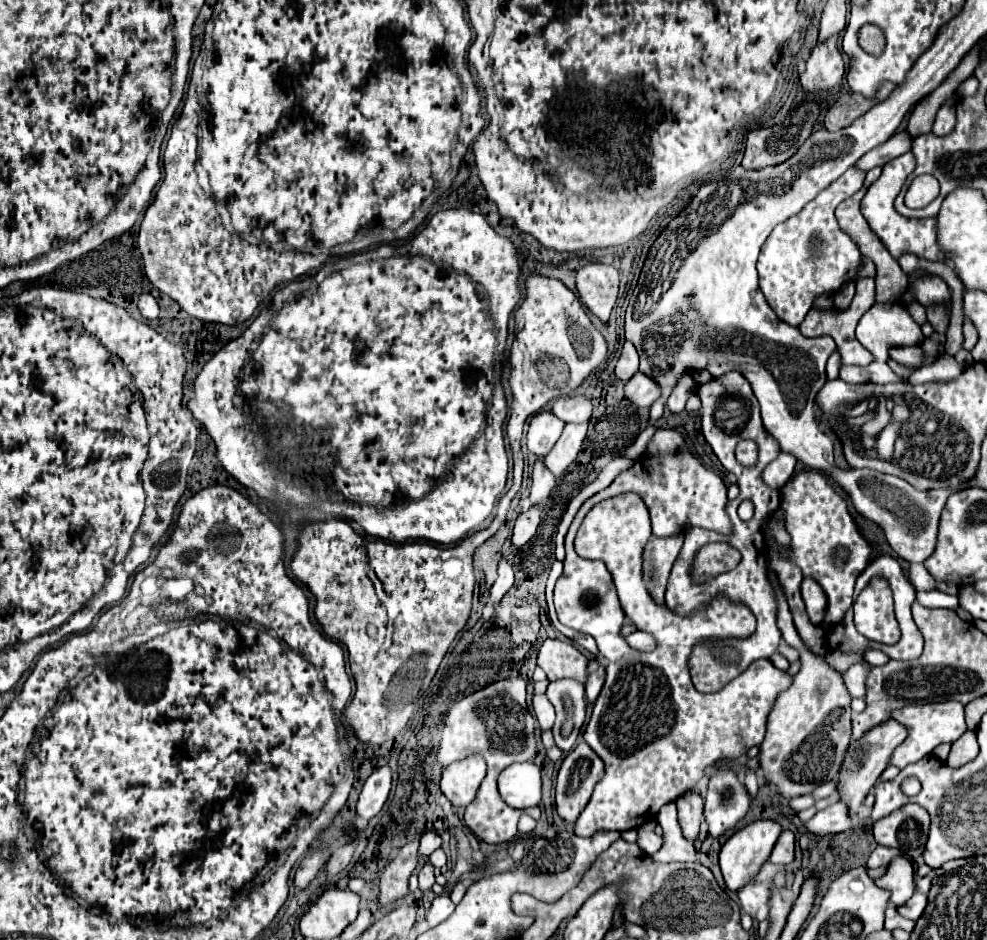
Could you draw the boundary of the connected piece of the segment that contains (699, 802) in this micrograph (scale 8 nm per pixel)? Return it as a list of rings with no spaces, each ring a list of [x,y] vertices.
[[[691,788],[681,798],[677,798],[675,804],[679,810],[679,824],[681,824],[681,830],[685,832],[685,838],[695,840],[699,834],[699,824],[703,816],[703,798],[699,796],[697,788]]]

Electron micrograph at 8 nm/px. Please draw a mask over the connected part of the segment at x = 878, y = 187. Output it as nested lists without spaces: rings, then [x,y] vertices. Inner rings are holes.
[[[911,152],[887,162],[883,166],[883,174],[879,176],[879,180],[867,190],[867,194],[861,202],[861,212],[867,218],[871,230],[881,238],[885,248],[893,254],[893,258],[899,258],[901,254],[911,252],[911,254],[917,254],[919,258],[941,260],[941,256],[937,256],[937,244],[935,244],[935,218],[933,220],[909,220],[909,218],[903,218],[899,212],[895,212],[895,208],[893,208],[893,200],[899,194],[901,186],[905,184],[905,178],[911,172],[913,172],[913,154]]]

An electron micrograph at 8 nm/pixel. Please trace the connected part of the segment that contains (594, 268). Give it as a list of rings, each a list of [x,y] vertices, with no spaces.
[[[587,264],[577,272],[579,300],[595,314],[601,322],[609,320],[609,314],[617,302],[619,272],[605,264]]]

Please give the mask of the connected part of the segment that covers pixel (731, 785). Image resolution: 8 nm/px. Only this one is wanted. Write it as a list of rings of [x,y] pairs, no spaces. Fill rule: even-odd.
[[[719,764],[709,780],[705,794],[705,818],[709,824],[709,834],[719,838],[725,830],[733,828],[749,810],[751,796],[741,784],[739,776]]]

